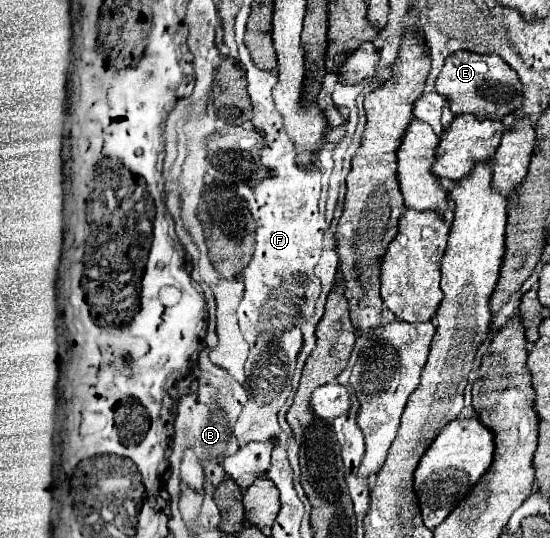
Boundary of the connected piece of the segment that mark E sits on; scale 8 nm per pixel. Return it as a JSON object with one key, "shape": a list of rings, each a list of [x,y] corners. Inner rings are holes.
{"shape":[[[469,51],[451,53],[435,81],[435,91],[449,101],[449,109],[455,115],[471,113],[477,119],[501,119],[521,107],[521,83],[513,69],[505,65],[497,55],[479,55]]]}

